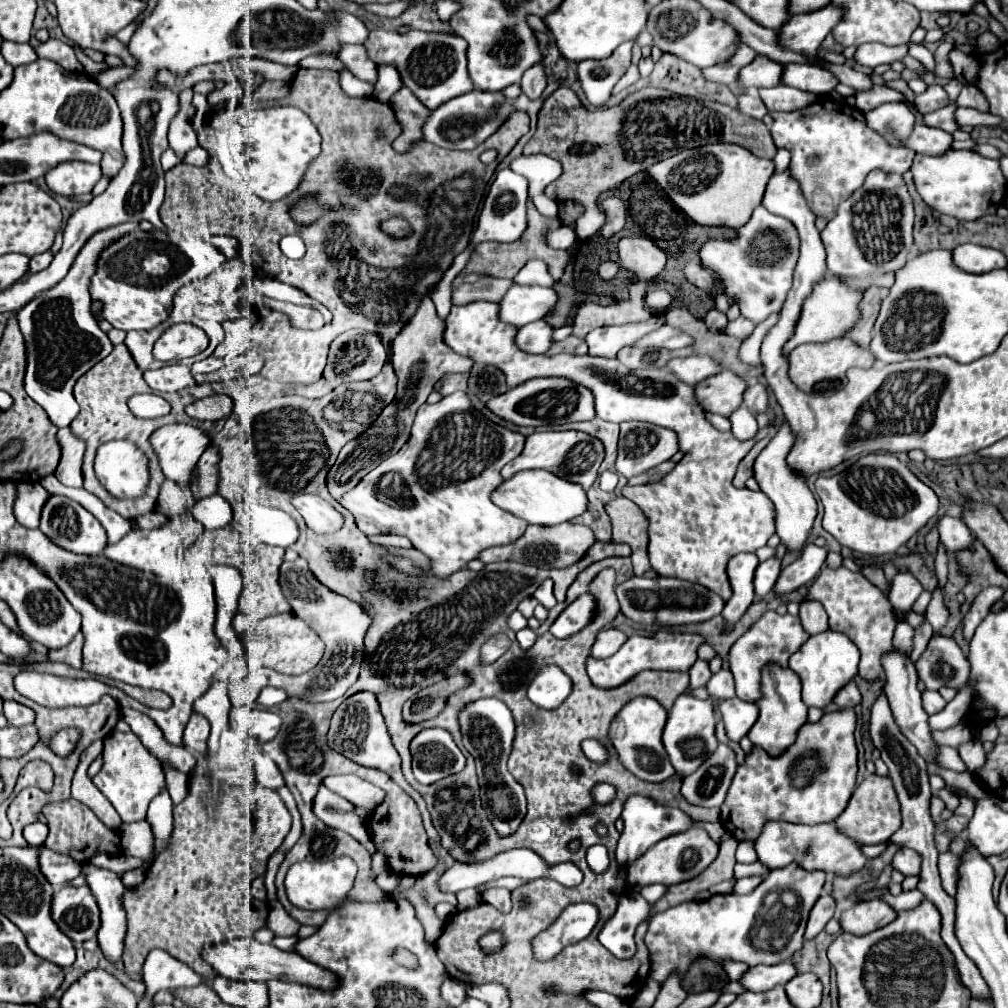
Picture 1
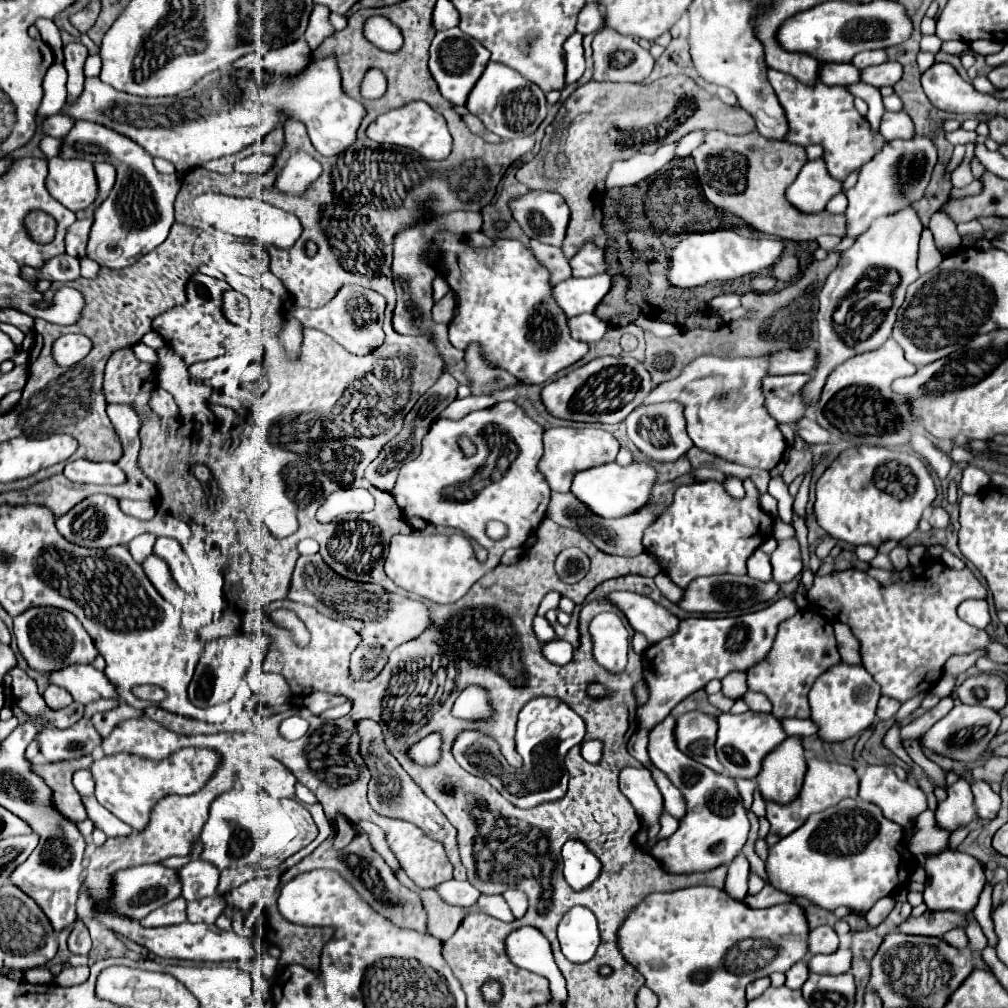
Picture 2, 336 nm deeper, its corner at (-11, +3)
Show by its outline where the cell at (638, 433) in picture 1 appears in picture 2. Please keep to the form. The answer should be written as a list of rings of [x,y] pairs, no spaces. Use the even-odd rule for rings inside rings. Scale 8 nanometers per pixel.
[[[660,402],[640,406],[626,418],[626,426],[630,440],[638,446],[638,450],[656,462],[674,462],[694,446],[694,442],[686,434],[684,406],[680,402]]]

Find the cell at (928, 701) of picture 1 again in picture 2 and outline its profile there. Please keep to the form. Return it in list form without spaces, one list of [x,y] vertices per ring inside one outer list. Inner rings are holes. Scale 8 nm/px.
[[[958,704],[954,706],[942,720],[938,720],[922,738],[921,743],[934,751],[938,756],[946,756],[954,762],[976,762],[986,752],[990,740],[996,736],[1000,726],[1000,716],[994,710],[988,710],[984,706],[966,706]]]

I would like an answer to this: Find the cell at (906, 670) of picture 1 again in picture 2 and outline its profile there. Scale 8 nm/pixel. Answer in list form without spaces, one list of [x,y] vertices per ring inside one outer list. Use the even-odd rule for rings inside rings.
[[[974,782],[972,792],[974,792],[976,814],[984,820],[994,820],[1000,810],[1000,804],[1002,804],[1000,794],[996,794],[986,782]]]

